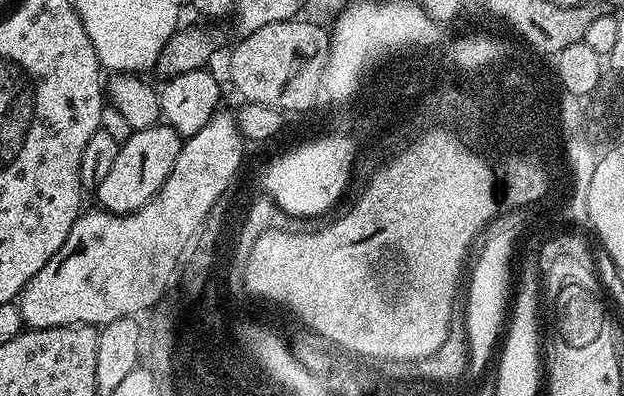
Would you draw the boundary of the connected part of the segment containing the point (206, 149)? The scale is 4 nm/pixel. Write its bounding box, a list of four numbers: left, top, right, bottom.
[17,111,245,329]

